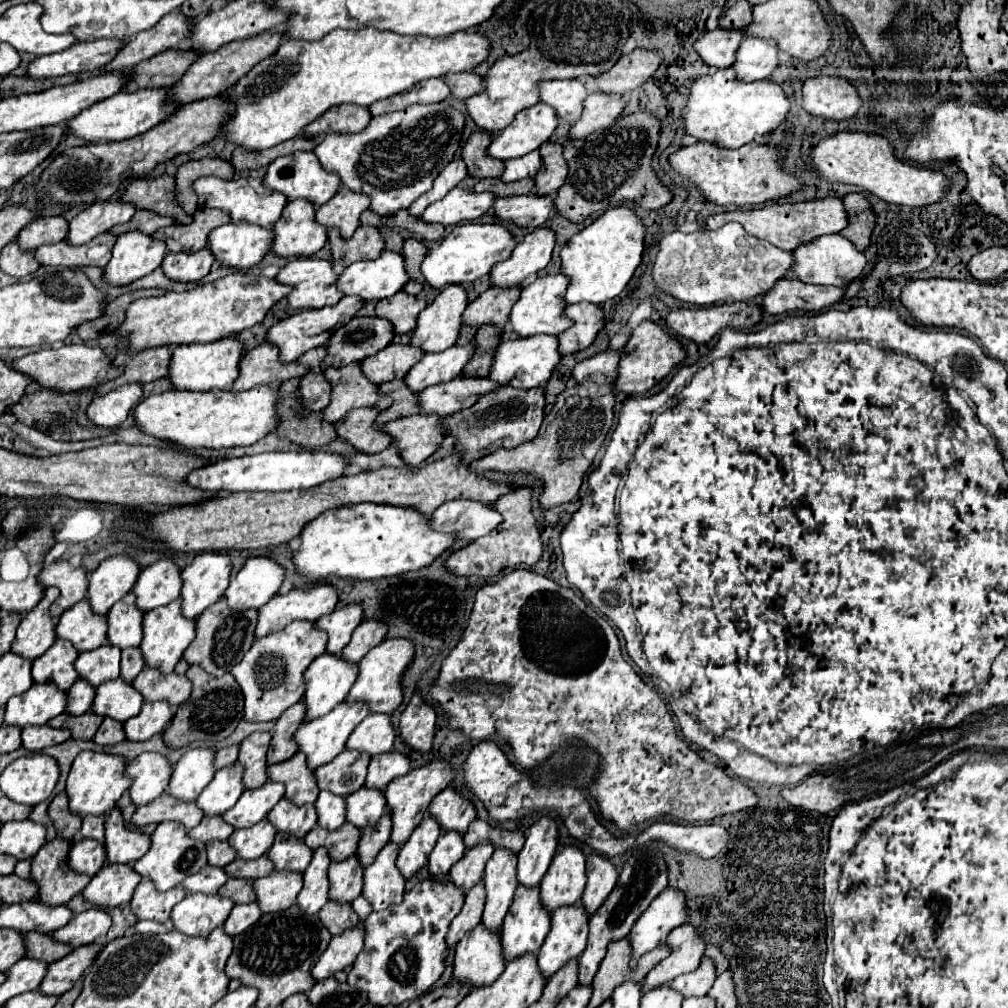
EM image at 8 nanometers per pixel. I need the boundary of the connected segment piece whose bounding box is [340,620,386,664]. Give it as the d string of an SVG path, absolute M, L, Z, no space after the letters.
M366 620L354 630L352 640L346 644L340 658L358 664L362 656L366 656L374 646L378 646L384 640L384 636L386 636L386 624L378 620Z

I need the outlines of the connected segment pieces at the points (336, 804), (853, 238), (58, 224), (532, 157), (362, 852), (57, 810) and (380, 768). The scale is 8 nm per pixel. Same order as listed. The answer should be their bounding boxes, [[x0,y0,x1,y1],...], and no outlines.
[[316,792,346,830],[840,194,874,250],[16,216,68,250],[500,150,542,182],[356,814,392,866],[48,792,82,840],[366,752,410,790]]

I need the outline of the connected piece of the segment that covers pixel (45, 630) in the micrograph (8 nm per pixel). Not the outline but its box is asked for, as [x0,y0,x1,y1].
[10,588,58,660]

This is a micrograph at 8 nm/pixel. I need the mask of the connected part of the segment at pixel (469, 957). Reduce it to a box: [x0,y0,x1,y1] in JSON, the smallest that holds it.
[452,924,504,988]

